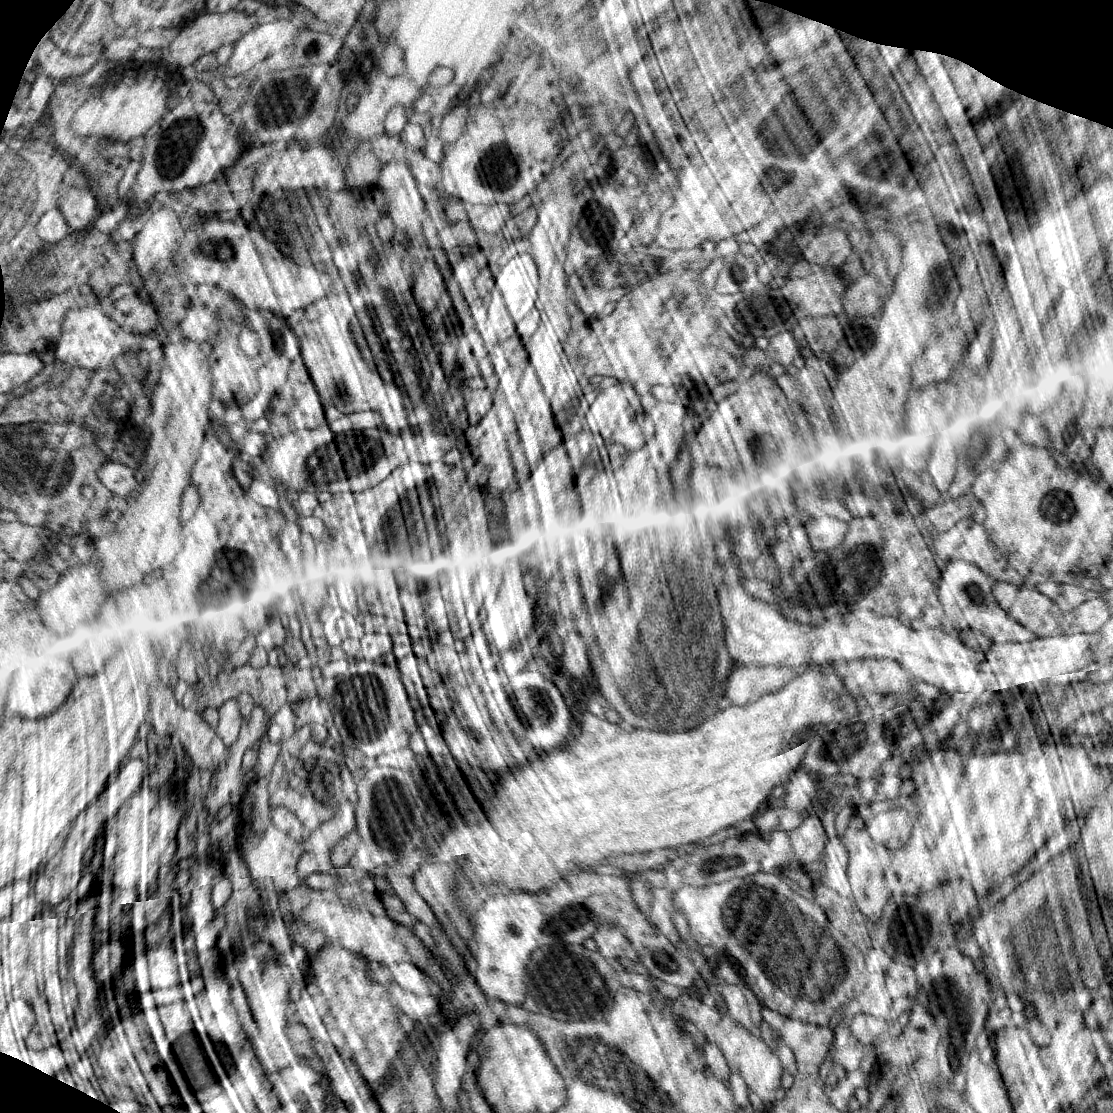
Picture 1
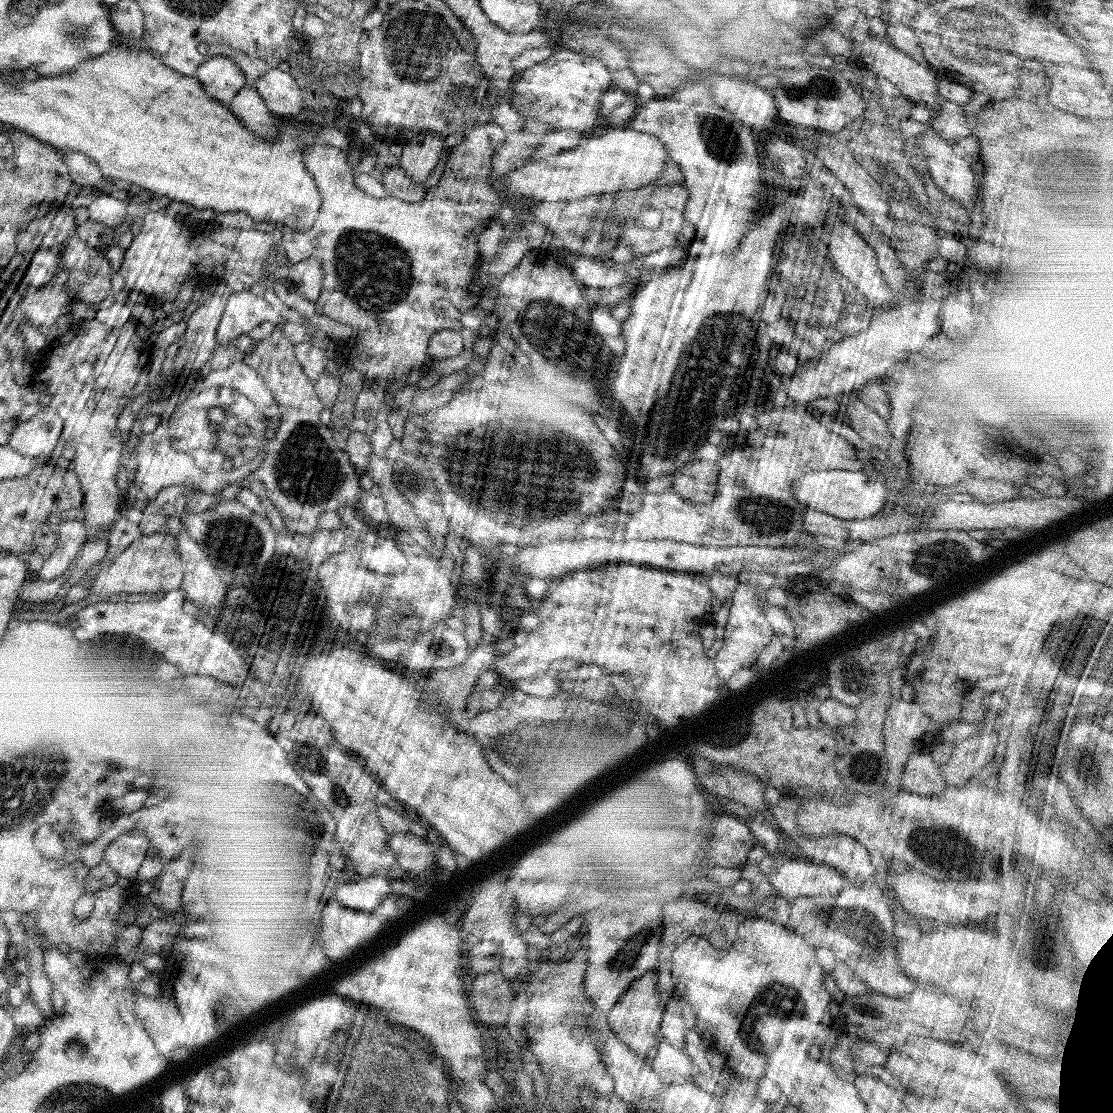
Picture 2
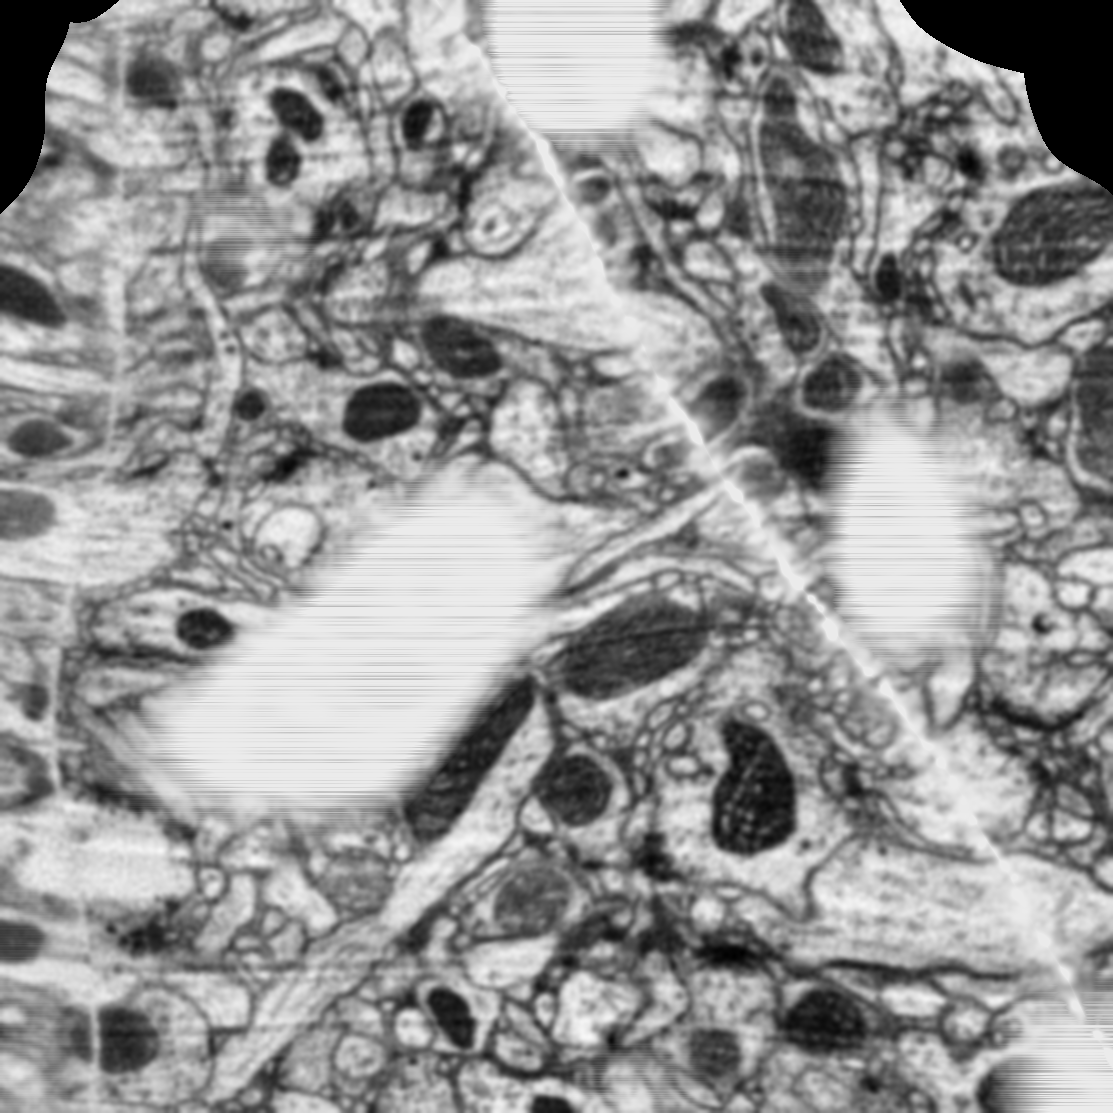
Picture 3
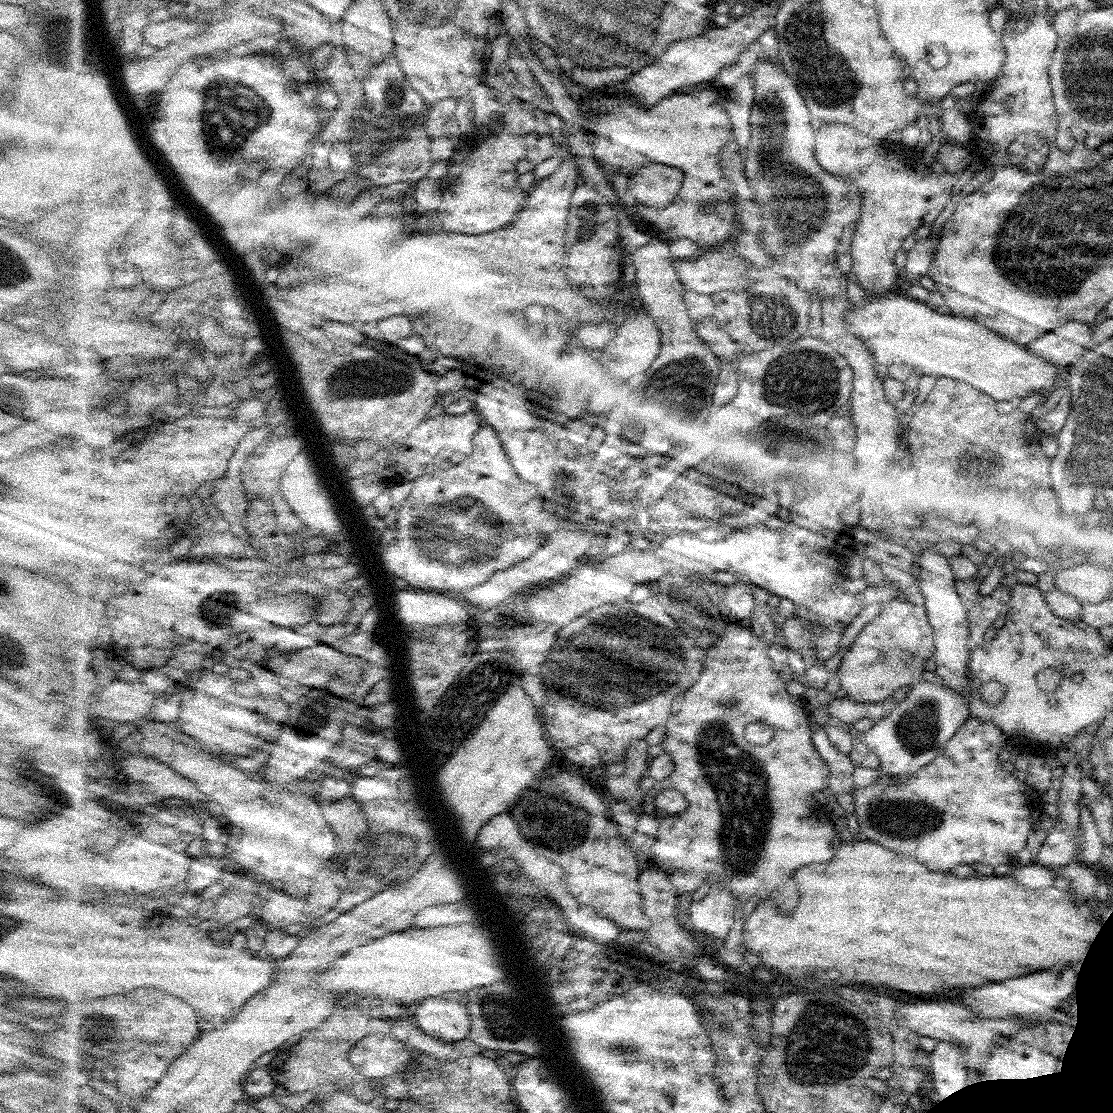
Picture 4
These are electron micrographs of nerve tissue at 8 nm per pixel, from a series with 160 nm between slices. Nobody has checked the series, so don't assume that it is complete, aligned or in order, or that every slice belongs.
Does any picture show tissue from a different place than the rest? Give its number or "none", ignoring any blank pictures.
none

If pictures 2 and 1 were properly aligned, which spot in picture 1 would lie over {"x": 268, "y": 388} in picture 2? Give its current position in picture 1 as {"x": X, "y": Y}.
{"x": 292, "y": 713}

